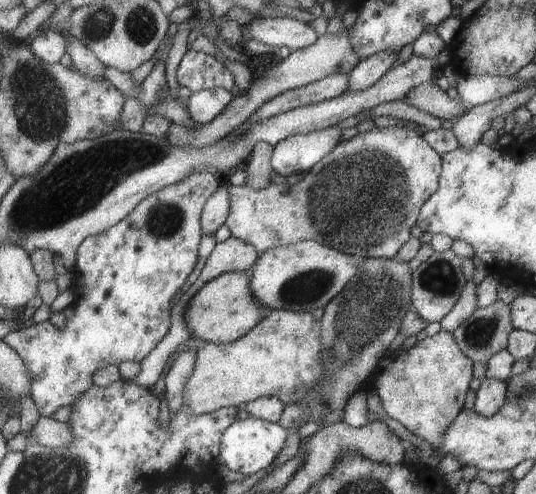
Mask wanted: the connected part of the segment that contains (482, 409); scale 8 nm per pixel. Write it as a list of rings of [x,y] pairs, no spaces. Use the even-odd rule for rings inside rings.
[[[485,378],[481,382],[473,411],[480,416],[494,416],[508,399],[506,381]]]

